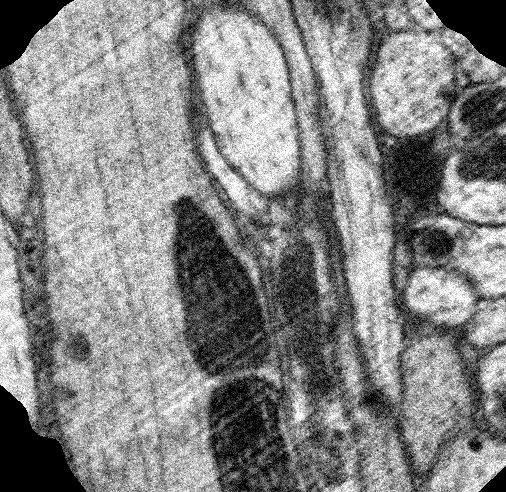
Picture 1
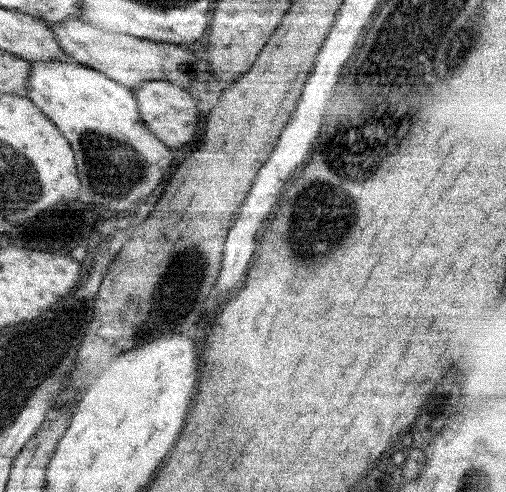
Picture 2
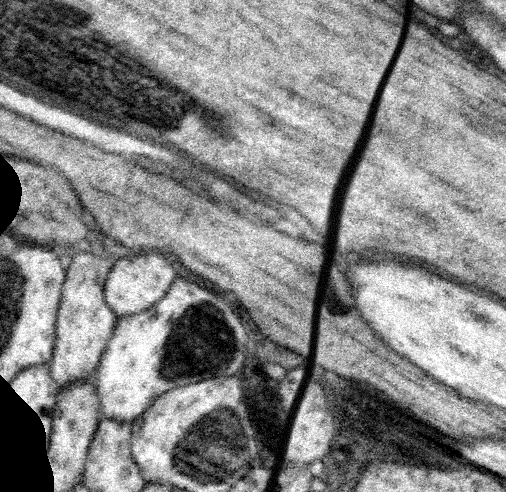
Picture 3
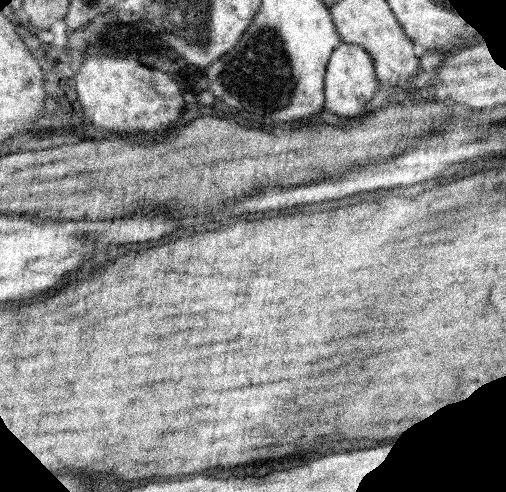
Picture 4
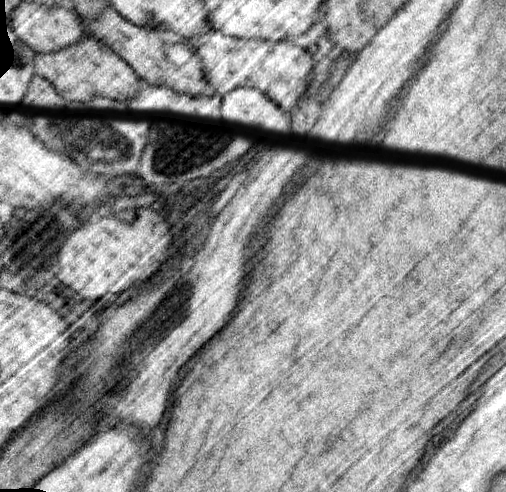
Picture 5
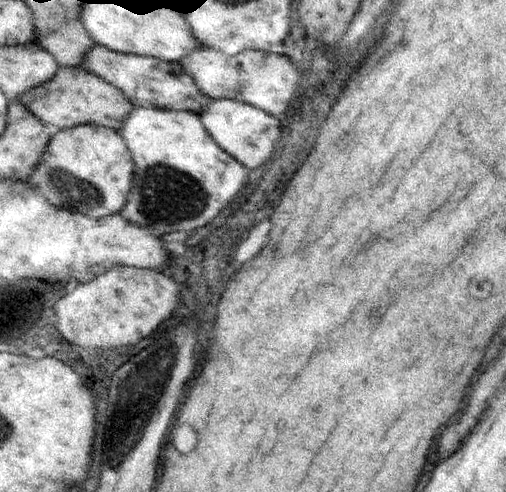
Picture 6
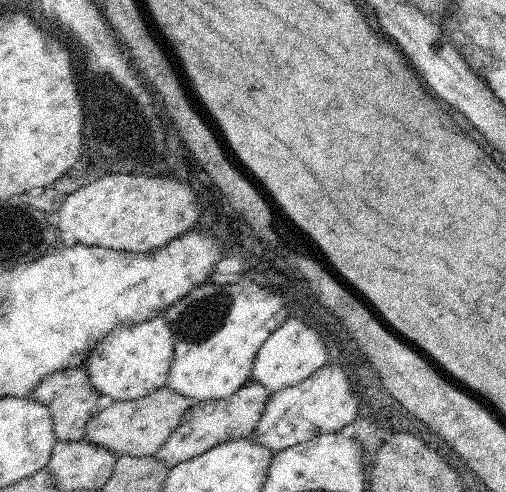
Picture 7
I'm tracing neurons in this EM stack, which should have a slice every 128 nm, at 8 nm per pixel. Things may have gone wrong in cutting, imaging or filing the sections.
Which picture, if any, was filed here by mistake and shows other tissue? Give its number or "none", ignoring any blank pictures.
none

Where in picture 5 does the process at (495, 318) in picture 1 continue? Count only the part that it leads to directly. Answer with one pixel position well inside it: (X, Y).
(285, 70)

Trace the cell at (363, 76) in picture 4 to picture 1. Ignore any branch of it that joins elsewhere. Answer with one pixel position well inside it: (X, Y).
(444, 299)

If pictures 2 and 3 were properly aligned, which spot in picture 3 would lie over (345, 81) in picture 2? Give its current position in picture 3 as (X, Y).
(95, 121)

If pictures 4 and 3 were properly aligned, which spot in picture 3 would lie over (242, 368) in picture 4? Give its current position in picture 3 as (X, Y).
(388, 114)

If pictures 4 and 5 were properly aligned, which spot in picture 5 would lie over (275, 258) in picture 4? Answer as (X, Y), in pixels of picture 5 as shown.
(316, 266)

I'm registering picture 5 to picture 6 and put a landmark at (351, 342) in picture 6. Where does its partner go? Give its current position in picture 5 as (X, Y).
(359, 326)

